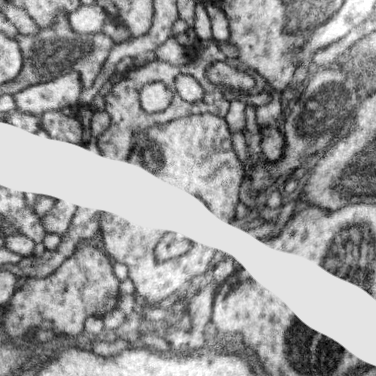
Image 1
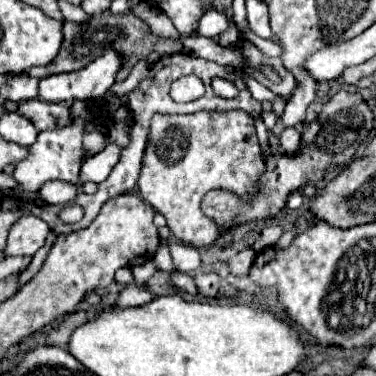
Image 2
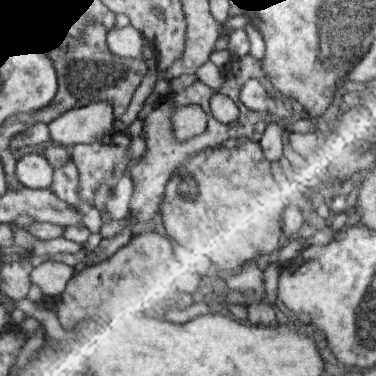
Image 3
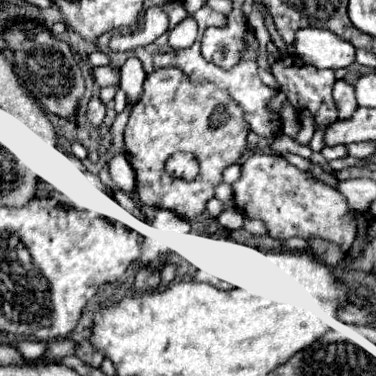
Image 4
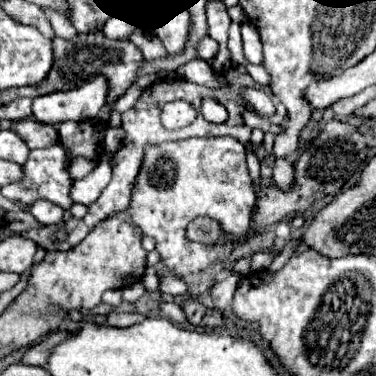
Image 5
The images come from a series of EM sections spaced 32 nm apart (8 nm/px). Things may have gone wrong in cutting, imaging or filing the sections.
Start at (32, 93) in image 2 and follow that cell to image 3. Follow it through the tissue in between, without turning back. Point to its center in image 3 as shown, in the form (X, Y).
(39, 134)

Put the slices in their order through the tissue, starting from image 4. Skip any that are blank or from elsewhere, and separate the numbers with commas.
4, 3, 1, 5, 2

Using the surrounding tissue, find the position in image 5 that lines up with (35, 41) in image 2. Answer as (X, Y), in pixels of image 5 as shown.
(28, 61)

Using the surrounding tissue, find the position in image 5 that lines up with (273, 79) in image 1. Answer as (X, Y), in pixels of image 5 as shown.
(294, 114)

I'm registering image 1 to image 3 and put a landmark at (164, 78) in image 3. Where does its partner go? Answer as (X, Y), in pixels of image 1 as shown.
(128, 53)

